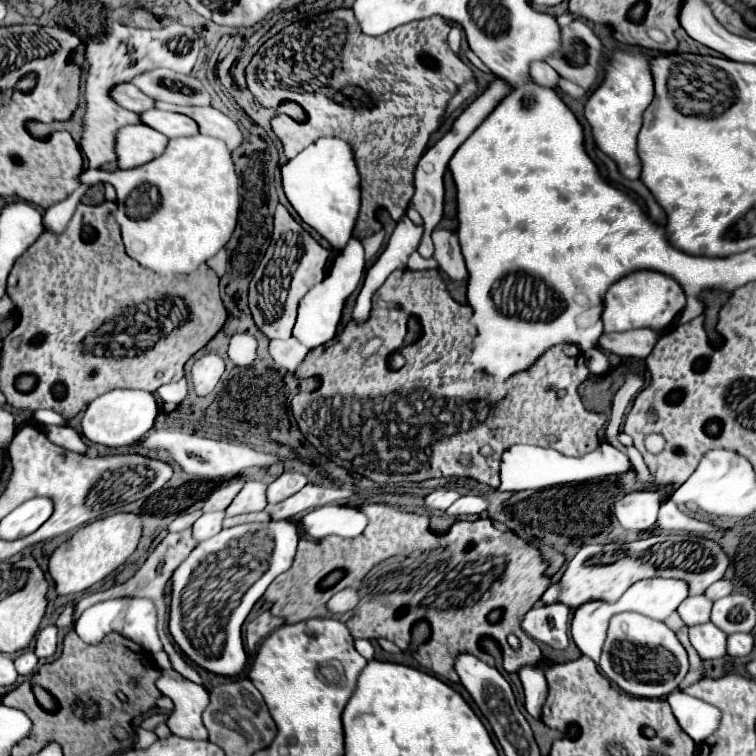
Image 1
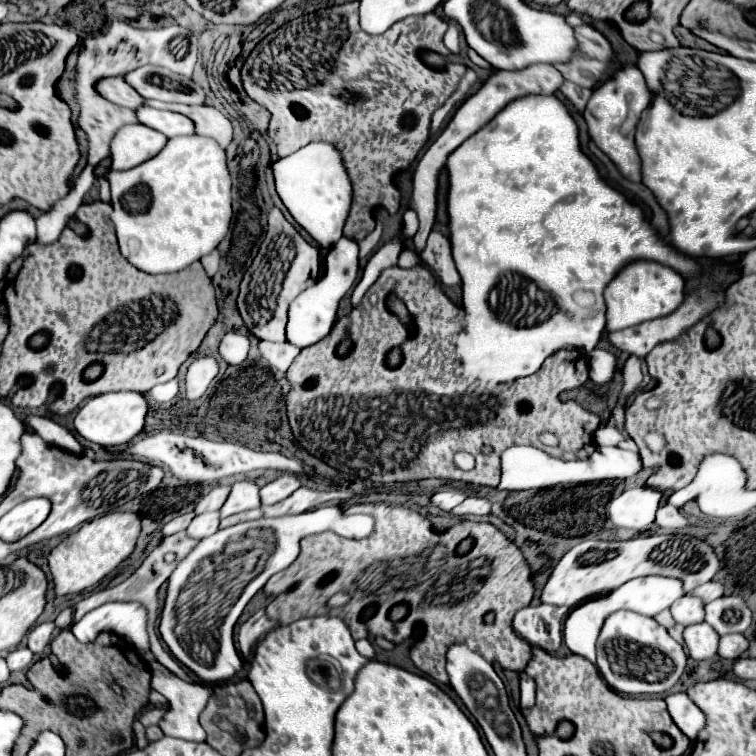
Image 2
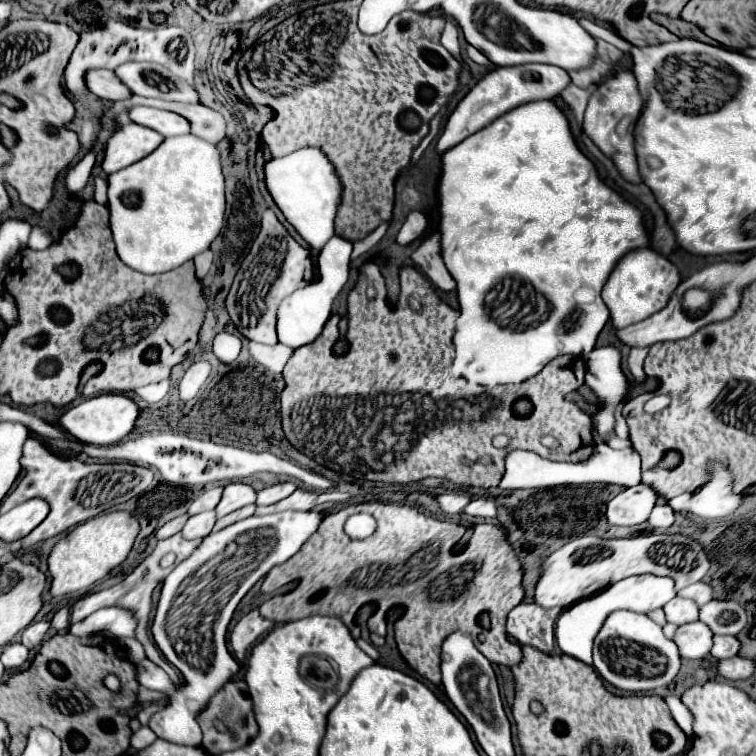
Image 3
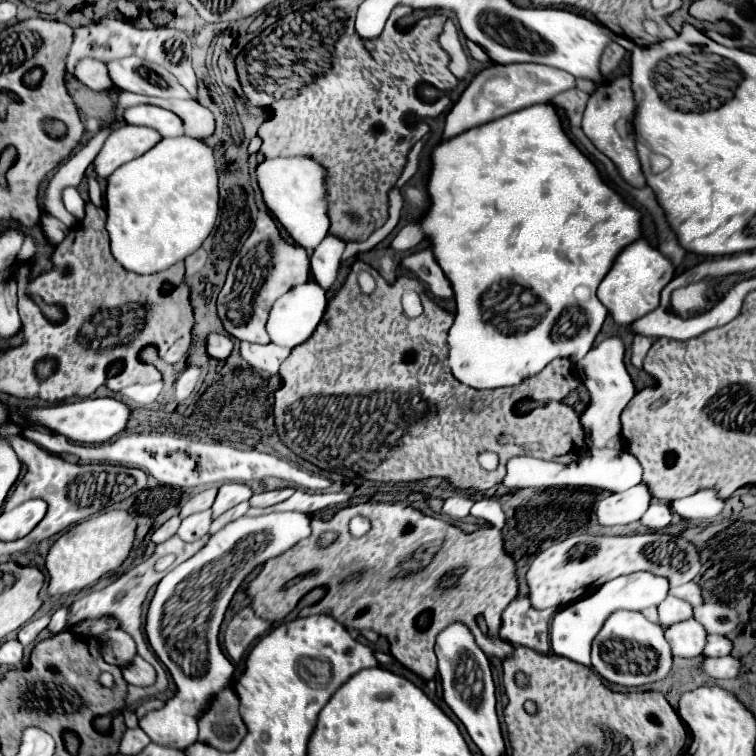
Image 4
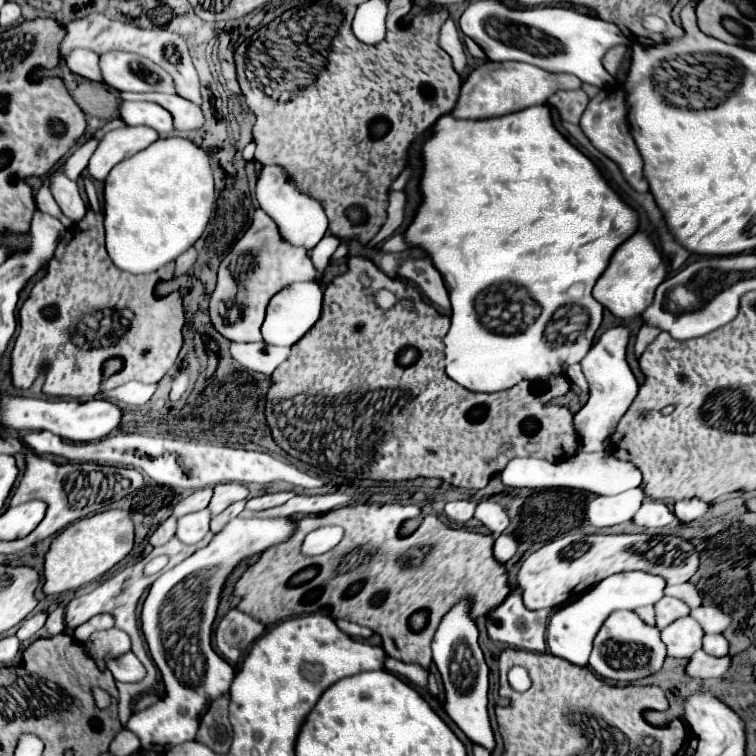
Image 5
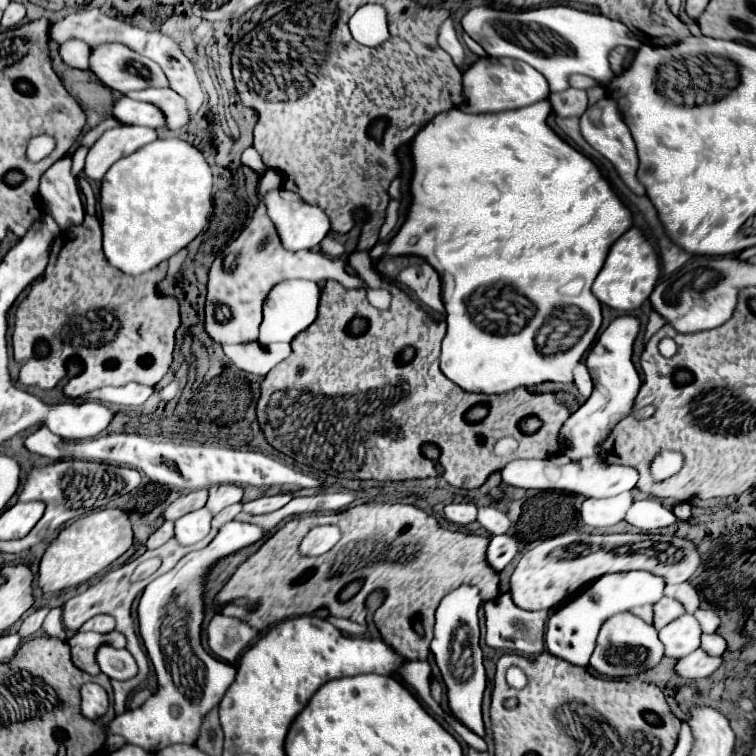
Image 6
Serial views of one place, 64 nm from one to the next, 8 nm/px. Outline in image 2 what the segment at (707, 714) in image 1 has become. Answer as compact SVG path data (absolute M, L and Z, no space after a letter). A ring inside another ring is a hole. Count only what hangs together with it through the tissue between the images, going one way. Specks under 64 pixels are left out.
M684 692L668 694L664 700L668 704L668 712L670 712L672 720L676 722L676 726L690 740L696 740L696 736L702 732L702 728L706 724L704 712L700 712L700 708L696 708L696 704L692 704L690 696L684 694Z

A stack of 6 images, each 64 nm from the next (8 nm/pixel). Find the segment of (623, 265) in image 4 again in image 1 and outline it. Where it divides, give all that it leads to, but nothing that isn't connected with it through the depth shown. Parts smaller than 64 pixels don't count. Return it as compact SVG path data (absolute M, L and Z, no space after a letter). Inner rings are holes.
M634 272L620 282L612 284L604 298L604 332L626 332L636 328L652 328L664 334L676 320L680 310L686 306L686 296L678 282L660 272Z

